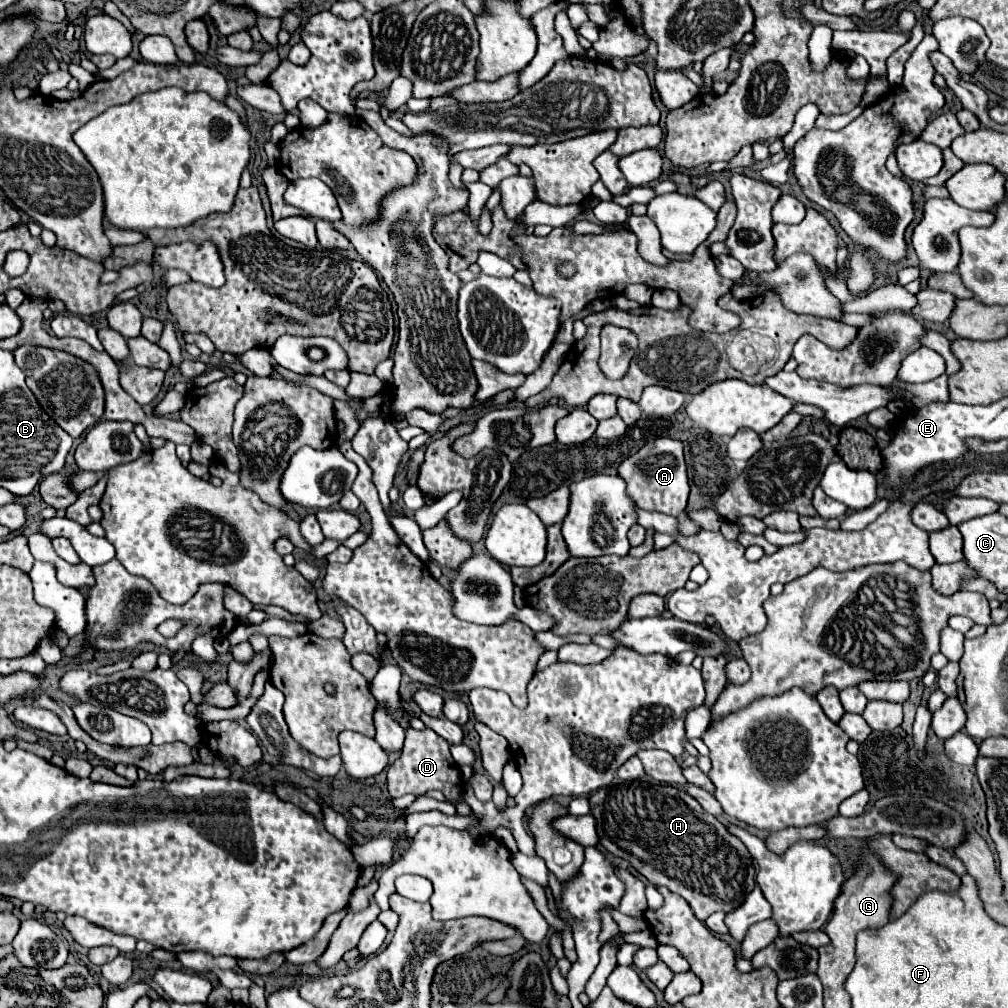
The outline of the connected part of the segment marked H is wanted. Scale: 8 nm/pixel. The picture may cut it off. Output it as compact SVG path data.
M631 780L623 784L611 784L591 794L589 798L591 814L597 820L597 836L599 844L611 852L627 860L633 868L637 868L651 884L665 886L671 892L683 896L693 908L699 920L705 920L709 914L721 910L729 912L745 898L745 882L747 894L755 888L755 872L753 860L747 852L745 844L733 836L717 818L707 814L695 798L691 798L683 788L647 780Z

